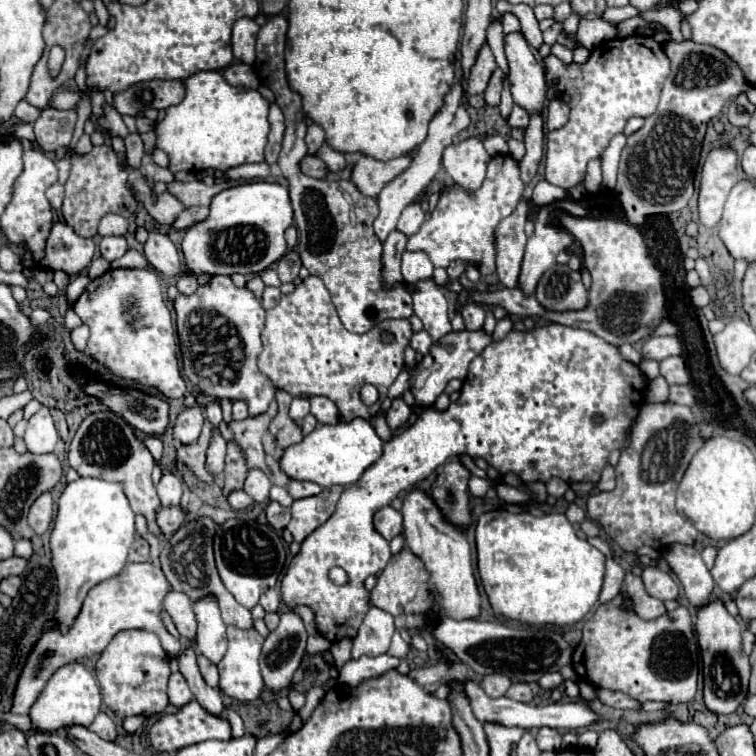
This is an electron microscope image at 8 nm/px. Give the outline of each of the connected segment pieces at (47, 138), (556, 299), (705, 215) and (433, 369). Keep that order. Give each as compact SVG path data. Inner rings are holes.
M45 108L41 118L33 124L37 144L45 152L55 152L57 148L63 148L71 142L73 130L75 130L77 114L75 110L55 110Z
M555 264L543 274L535 296L539 304L551 312L583 310L589 304L581 274L561 264Z
M731 148L711 150L701 172L699 220L713 228L721 220L723 204L737 184L737 154Z
M465 330L465 332L451 332L451 334L447 334L443 340L439 340L439 342L435 342L433 346L431 346L431 352L427 354L427 356L423 356L423 362L421 362L421 366L419 366L419 372L413 376L413 380L411 380L411 392L413 392L413 396L415 396L415 410L419 412L419 410L423 410L423 408L427 408L427 406L431 406L435 400L437 400L437 396L445 390L445 386L447 386L447 382L451 380L451 378L459 378L459 380L465 380L467 378L467 368L469 368L469 362L487 346L487 344L491 344L491 336L487 336L483 330L477 330L477 332L469 332L469 330ZM423 376L423 386L415 386L417 384L417 380Z

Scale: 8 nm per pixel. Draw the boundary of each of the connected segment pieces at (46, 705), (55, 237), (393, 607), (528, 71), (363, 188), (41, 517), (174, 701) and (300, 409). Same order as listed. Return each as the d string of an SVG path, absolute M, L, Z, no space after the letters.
M71 662L51 676L39 700L33 704L29 716L37 732L57 732L67 726L89 726L93 718L99 714L99 708L101 708L101 690L95 676L83 664Z
M57 222L47 240L45 258L39 262L41 268L63 270L67 274L83 272L93 260L93 240L81 238L69 224Z
M403 548L403 552L399 552L399 556L393 556L389 560L387 568L379 574L377 586L371 590L371 604L391 612L393 616L425 614L433 604L433 596L435 596L435 590L429 582L427 570L423 568L421 560L417 556L413 556L407 548Z
M521 32L505 36L505 56L509 62L509 84L515 104L527 108L529 114L541 112L547 94L545 68Z
M361 156L359 162L353 166L351 182L357 186L361 194L377 198L383 186L389 184L393 178L397 178L409 166L409 162L411 156L399 156L387 162L375 160L371 156Z
M45 492L33 502L29 510L29 526L37 534L43 534L51 524L51 514L53 514L53 500L51 500L51 494Z
M175 672L175 674L169 676L167 694L169 694L169 704L171 704L171 706L177 706L177 708L179 708L179 706L185 706L187 702L193 700L193 694L191 694L189 686L187 686L185 678L183 678L179 672Z
M295 398L295 400L291 402L289 416L291 416L293 420L301 420L301 418L305 418L307 414L309 414L309 400L305 400L305 398Z

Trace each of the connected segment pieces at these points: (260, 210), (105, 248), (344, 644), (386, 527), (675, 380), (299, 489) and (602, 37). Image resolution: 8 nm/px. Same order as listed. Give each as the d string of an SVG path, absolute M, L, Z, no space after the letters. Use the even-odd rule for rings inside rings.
M249 182L231 186L217 196L213 196L209 204L209 216L203 222L197 222L185 230L181 248L185 254L185 264L189 274L259 274L267 270L271 264L275 264L287 250L285 244L285 230L293 222L293 208L289 200L289 190L281 184L269 184L269 182Z
M105 236L99 244L99 252L105 260L113 262L127 252L127 240L123 236Z
M343 638L331 646L331 654L335 656L335 666L337 670L343 668L343 664L351 658L351 638Z
M385 506L375 514L375 528L383 538L391 540L403 530L403 518L397 510L393 510L391 506Z
M681 356L665 358L663 362L659 362L659 368L661 368L661 376L669 384L689 384L689 372L687 372Z
M289 480L287 484L287 490L291 492L291 496L297 500L297 498L307 498L307 496L315 496L319 494L323 488L315 482L301 482L301 480Z
M583 18L579 22L579 30L575 34L577 42L581 46L585 46L587 50L593 50L603 42L613 40L615 36L617 36L617 28L613 24L609 24L609 22L605 22L603 18L595 18L595 20Z

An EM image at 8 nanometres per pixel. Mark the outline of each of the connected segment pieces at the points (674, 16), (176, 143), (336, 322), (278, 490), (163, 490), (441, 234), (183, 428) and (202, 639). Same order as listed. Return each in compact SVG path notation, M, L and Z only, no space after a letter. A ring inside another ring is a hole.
M657 8L657 10L649 10L649 12L639 12L639 16L647 22L657 22L661 24L669 36L675 40L675 42L681 42L683 40L683 34L681 34L681 12L677 8Z
M197 72L185 80L185 98L177 106L169 106L165 110L163 122L155 124L157 148L163 148L169 154L169 170L173 174L187 170L199 172L207 168L227 170L239 164L263 162L263 150L269 134L269 102L257 90L245 90L229 86L221 72Z
M309 276L295 288L295 292L281 296L279 304L267 312L265 328L261 334L263 352L259 356L259 370L279 390L287 390L293 396L327 396L339 408L339 416L347 422L355 416L371 420L387 398L387 388L395 382L405 366L405 348L411 340L409 320L383 320L371 332L353 334L349 332L329 298L329 292L319 276ZM391 330L395 342L385 344L381 332ZM363 384L379 388L379 402L365 406L359 400Z
M271 486L271 500L277 500L279 504L283 506L291 506L293 504L293 498L289 496L289 492L281 486Z
M163 470L161 480L157 484L157 494L159 494L163 506L179 504L181 494L183 494L183 482L181 482L181 478L177 474L173 474L171 470Z
M495 156L489 164L485 182L479 190L467 192L457 184L445 188L439 204L431 212L431 218L423 222L421 230L409 238L407 250L425 252L433 266L447 268L453 260L473 262L481 276L489 276L495 272L495 248L493 248L493 232L499 220L507 218L523 194L523 182L519 178L519 164L509 156Z
M193 406L193 408L185 408L175 424L173 424L173 438L179 440L181 444L191 444L199 438L199 432L201 432L201 426L203 426L203 410L199 406Z
M203 598L197 600L193 608L199 624L195 636L197 650L213 664L219 664L227 652L227 634L225 634L225 624L221 620L219 606L215 604L215 598Z

